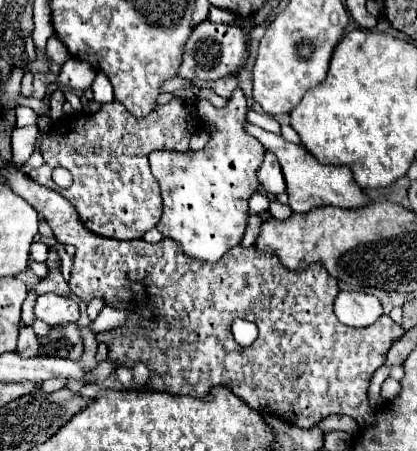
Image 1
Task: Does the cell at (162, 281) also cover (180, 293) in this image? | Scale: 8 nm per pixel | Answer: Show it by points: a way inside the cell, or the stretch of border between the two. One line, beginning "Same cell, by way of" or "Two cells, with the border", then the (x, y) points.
Same cell, by way of (173, 283)

